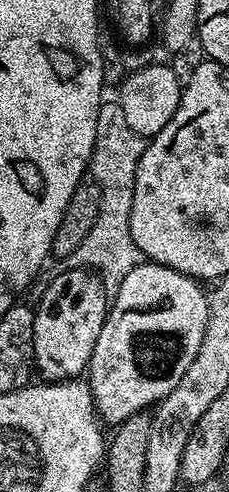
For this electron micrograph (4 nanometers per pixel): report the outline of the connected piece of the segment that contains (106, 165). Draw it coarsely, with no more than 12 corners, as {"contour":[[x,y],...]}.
{"contour":[[117,100],[102,101],[91,176],[101,188],[90,231],[67,259],[105,293],[143,255],[131,200],[146,139]]}

